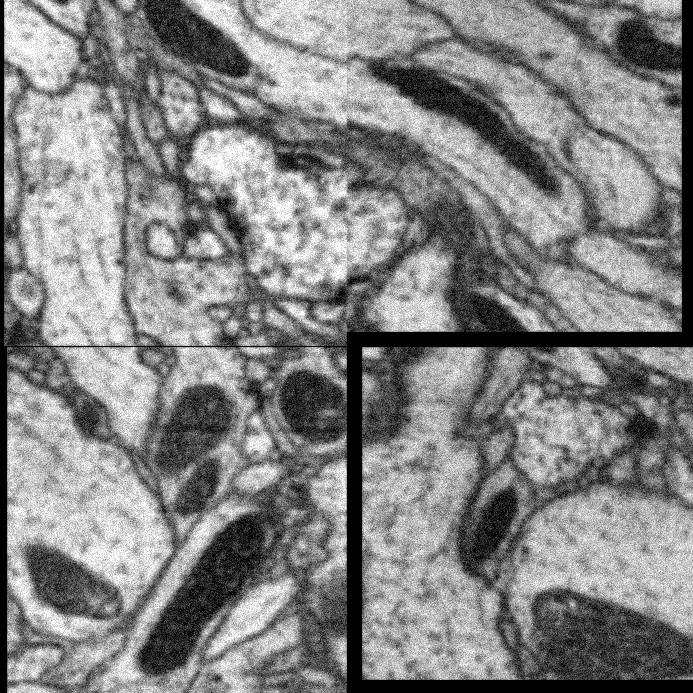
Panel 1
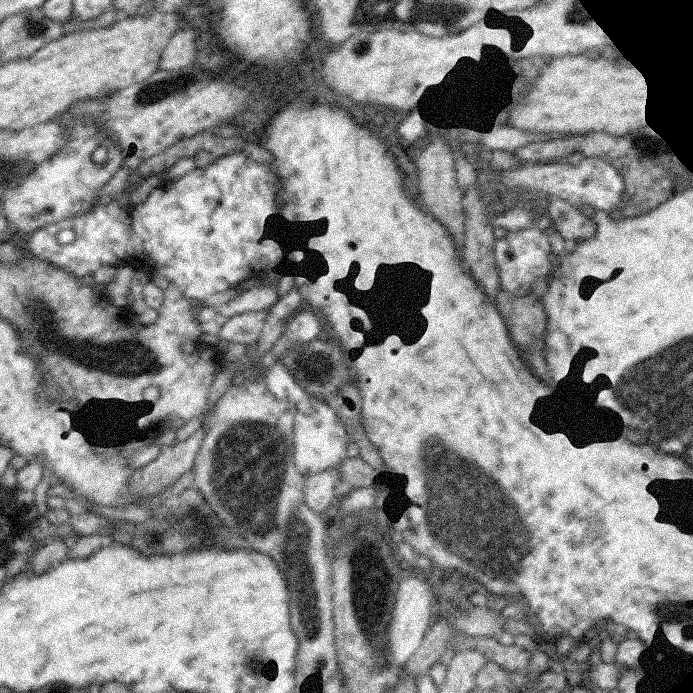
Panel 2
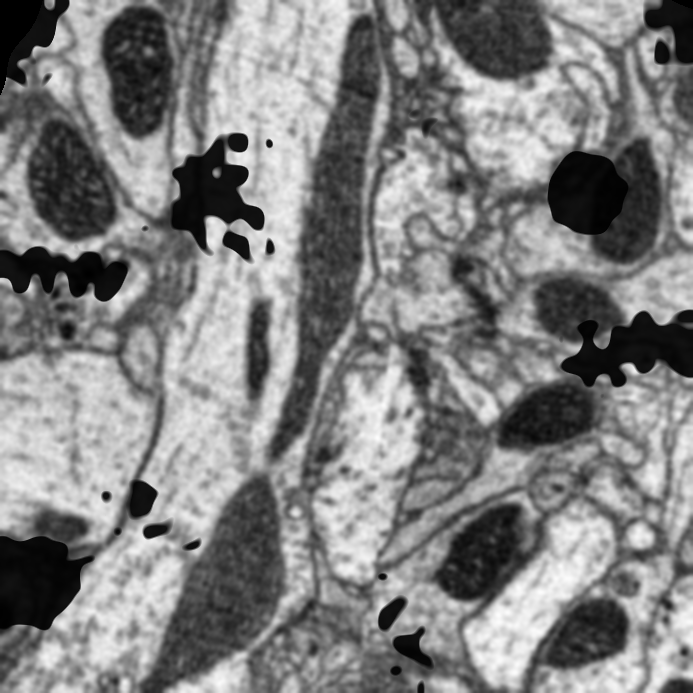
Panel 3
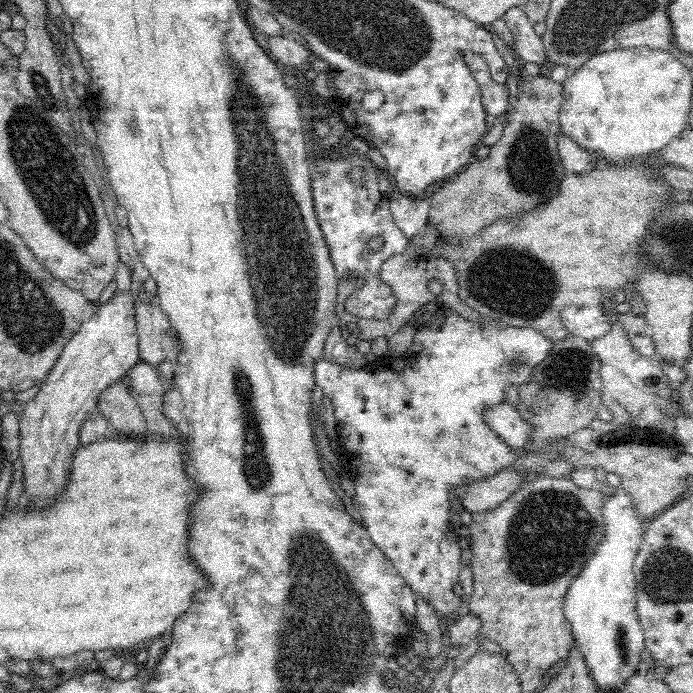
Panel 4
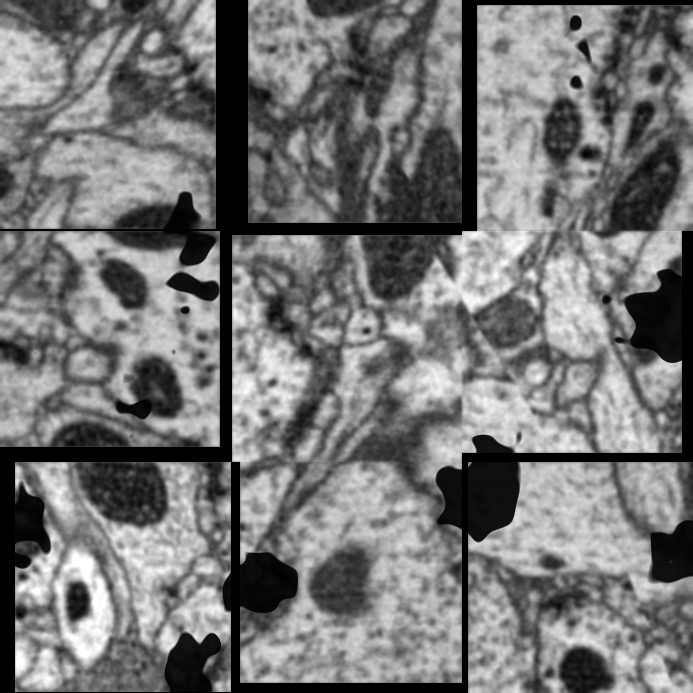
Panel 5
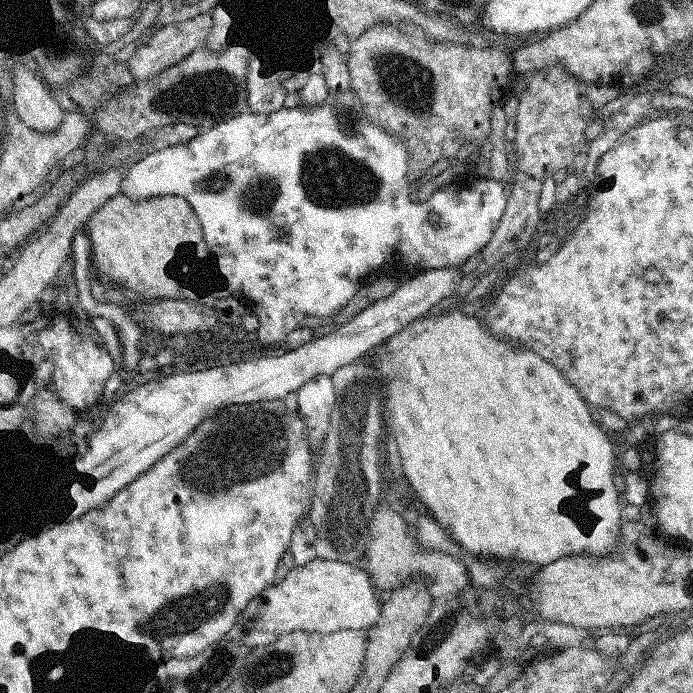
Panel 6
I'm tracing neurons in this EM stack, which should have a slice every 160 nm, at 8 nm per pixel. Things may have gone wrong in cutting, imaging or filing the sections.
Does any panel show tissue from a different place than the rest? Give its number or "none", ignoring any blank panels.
none

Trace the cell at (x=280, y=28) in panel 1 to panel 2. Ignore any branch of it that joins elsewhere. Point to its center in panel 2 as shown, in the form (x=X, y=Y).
(x=19, y=95)

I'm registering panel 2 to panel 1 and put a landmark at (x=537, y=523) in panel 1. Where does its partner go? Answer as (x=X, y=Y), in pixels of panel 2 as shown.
(x=567, y=340)

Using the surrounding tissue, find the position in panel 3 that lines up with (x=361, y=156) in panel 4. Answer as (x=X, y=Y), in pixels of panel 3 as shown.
(x=445, y=143)

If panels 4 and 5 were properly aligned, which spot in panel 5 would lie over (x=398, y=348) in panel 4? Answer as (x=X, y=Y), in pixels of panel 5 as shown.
(x=267, y=319)

